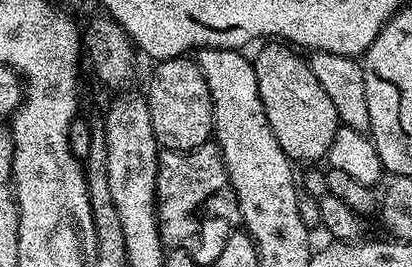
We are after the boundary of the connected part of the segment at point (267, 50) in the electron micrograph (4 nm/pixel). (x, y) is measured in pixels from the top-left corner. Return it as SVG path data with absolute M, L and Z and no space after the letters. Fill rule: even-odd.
M268 42L264 46L254 56L258 94L266 110L266 122L270 122L274 138L278 138L278 146L282 146L288 159L293 162L323 161L330 150L330 142L334 142L334 134L342 127L338 110L334 110L334 102L330 102L326 90L322 90L305 57L300 57L301 53L295 47L284 42Z

